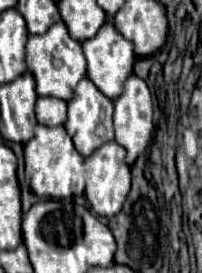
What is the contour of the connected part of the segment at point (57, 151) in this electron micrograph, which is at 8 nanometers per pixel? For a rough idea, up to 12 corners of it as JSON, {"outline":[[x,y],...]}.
{"outline":[[35,127],[25,173],[39,197],[83,195],[83,157],[65,127]]}

